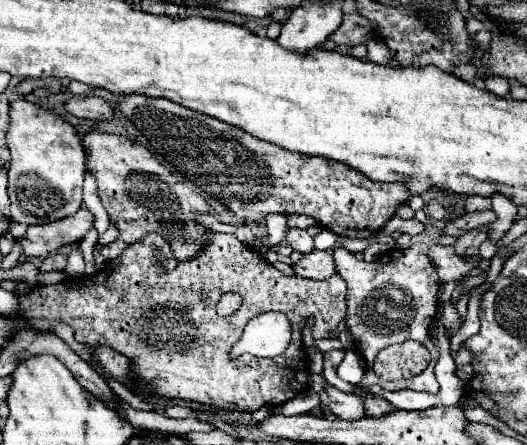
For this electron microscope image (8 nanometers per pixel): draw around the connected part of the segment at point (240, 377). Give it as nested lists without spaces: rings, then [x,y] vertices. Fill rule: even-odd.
[[[210,232],[208,246],[200,250],[198,256],[178,262],[174,272],[162,272],[156,268],[154,250],[160,248],[166,258],[172,258],[170,244],[160,234],[146,234],[142,240],[130,244],[116,260],[104,264],[96,276],[72,276],[64,282],[52,286],[34,286],[26,296],[20,298],[22,314],[30,320],[34,328],[50,330],[54,322],[64,322],[74,328],[74,338],[82,344],[102,344],[110,346],[116,352],[128,356],[134,364],[132,376],[138,380],[138,388],[150,398],[182,398],[216,408],[244,410],[254,412],[266,404],[284,404],[292,400],[302,390],[310,386],[308,362],[298,358],[302,344],[302,328],[308,316],[314,316],[314,338],[324,338],[346,318],[346,282],[334,274],[326,280],[306,280],[298,276],[284,276],[272,264],[268,264],[254,248],[244,246],[234,234]],[[206,292],[208,300],[200,302],[200,294]],[[236,292],[242,296],[242,306],[238,312],[222,318],[216,314],[216,304],[222,294]],[[278,310],[284,312],[292,324],[292,342],[288,350],[274,358],[258,358],[252,354],[242,354],[236,362],[228,360],[228,350],[234,342],[240,340],[244,326],[256,314]]]

